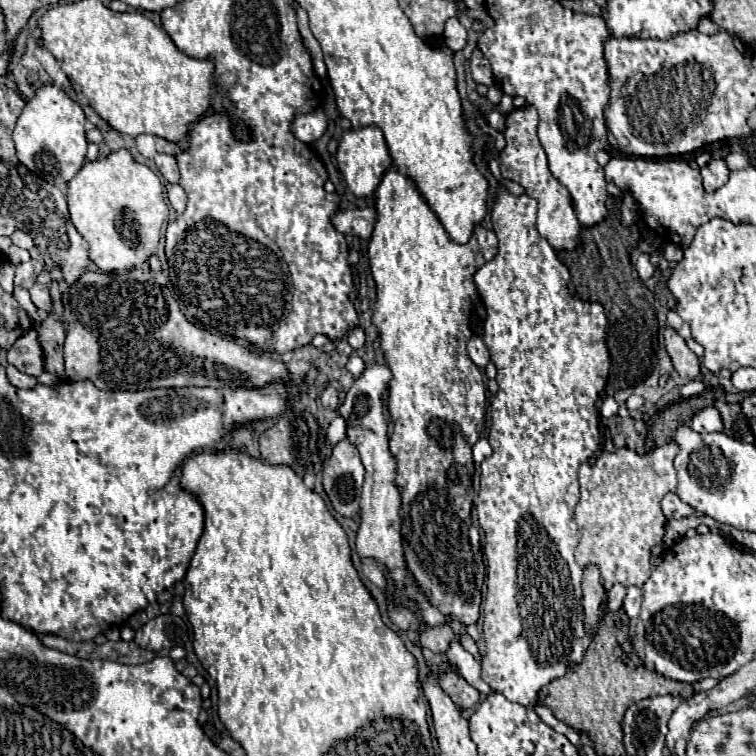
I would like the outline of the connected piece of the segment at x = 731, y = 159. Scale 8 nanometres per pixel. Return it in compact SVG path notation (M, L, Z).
M731 152L731 154L725 158L725 162L727 162L727 166L729 166L731 170L741 170L741 168L745 168L745 166L749 164L747 156L737 154L737 152Z

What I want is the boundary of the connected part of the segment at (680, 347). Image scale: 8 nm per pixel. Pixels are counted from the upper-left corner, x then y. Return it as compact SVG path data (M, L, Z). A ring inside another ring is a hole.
M665 328L665 348L681 378L691 380L691 378L699 376L699 370L701 370L699 358L687 348L685 340L673 328Z

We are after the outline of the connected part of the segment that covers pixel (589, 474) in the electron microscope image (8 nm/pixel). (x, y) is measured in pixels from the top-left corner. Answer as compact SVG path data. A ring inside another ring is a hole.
M663 444L643 456L639 456L633 450L621 448L615 452L601 452L595 460L595 464L581 464L579 466L579 486L581 486L581 498L575 506L575 522L579 526L579 546L575 552L577 564L585 568L587 564L595 564L601 570L601 584L605 588L611 588L615 582L621 582L623 586L631 584L645 584L645 580L651 576L651 548L661 542L665 534L665 516L661 512L661 498L667 492L675 492L677 486L677 472L673 468L673 456L677 454L677 444Z

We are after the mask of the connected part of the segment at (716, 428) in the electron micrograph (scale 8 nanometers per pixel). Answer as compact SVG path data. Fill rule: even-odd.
M707 406L703 410L699 410L697 414L691 416L691 420L687 422L687 426L699 434L709 434L709 432L721 432L723 430L723 422L719 412L713 406Z

